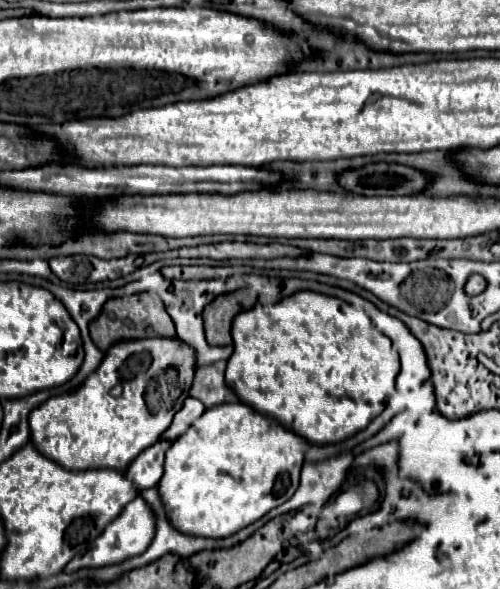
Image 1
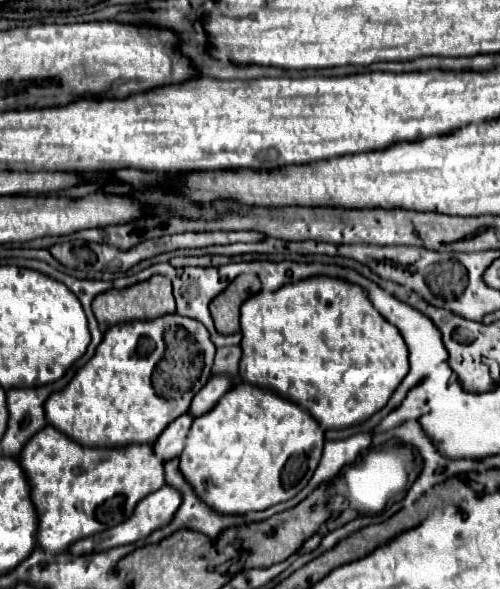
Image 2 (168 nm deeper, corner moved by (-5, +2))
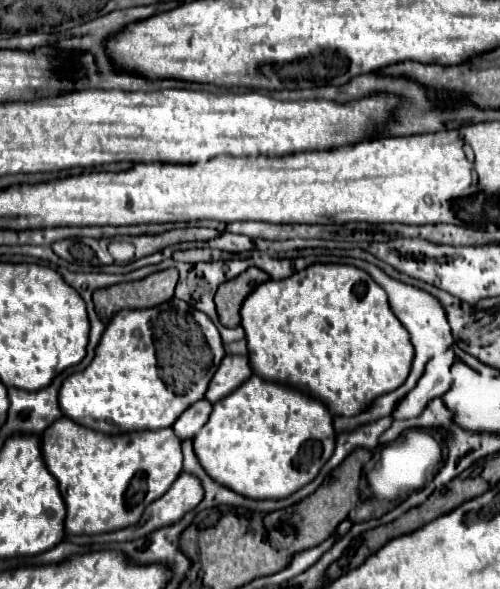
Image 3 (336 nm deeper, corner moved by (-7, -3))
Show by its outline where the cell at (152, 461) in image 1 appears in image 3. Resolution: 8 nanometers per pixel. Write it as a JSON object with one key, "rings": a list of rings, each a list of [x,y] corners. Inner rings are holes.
{"rings":[[[200,399],[200,401],[192,403],[192,405],[176,419],[176,423],[174,423],[172,427],[174,427],[174,431],[176,431],[176,435],[178,435],[180,439],[192,439],[192,437],[204,427],[204,423],[208,421],[210,413],[212,413],[212,403],[210,403],[208,399]]]}

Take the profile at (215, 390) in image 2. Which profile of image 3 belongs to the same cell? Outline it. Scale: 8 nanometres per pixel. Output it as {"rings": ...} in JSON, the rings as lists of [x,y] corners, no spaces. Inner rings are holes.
{"rings":[[[226,355],[208,385],[206,399],[212,403],[220,401],[222,397],[226,397],[234,389],[238,389],[252,373],[254,371],[252,371],[246,355]]]}

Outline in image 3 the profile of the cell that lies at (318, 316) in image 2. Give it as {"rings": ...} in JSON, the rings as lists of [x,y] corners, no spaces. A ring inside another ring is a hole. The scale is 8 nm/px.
{"rings":[[[314,263],[286,279],[270,279],[246,297],[240,315],[254,373],[268,381],[294,385],[318,397],[334,415],[342,413],[352,417],[354,413],[360,413],[374,397],[398,389],[410,373],[414,357],[410,335],[392,313],[386,291],[362,269]]]}

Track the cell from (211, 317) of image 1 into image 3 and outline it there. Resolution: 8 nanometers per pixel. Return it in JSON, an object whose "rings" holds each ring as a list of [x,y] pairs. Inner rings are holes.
{"rings":[[[250,267],[244,273],[240,273],[238,277],[222,283],[216,291],[216,297],[214,297],[222,325],[238,327],[240,325],[242,301],[256,289],[256,285],[260,285],[268,279],[270,277],[262,269]]]}

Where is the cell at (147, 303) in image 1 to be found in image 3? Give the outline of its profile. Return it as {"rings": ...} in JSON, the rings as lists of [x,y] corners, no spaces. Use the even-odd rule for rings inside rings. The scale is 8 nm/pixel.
{"rings":[[[164,269],[140,281],[118,283],[112,287],[96,289],[94,291],[96,313],[104,323],[108,323],[112,315],[122,309],[138,309],[138,307],[146,309],[146,307],[160,305],[174,297],[176,283],[178,283],[178,271]]]}

